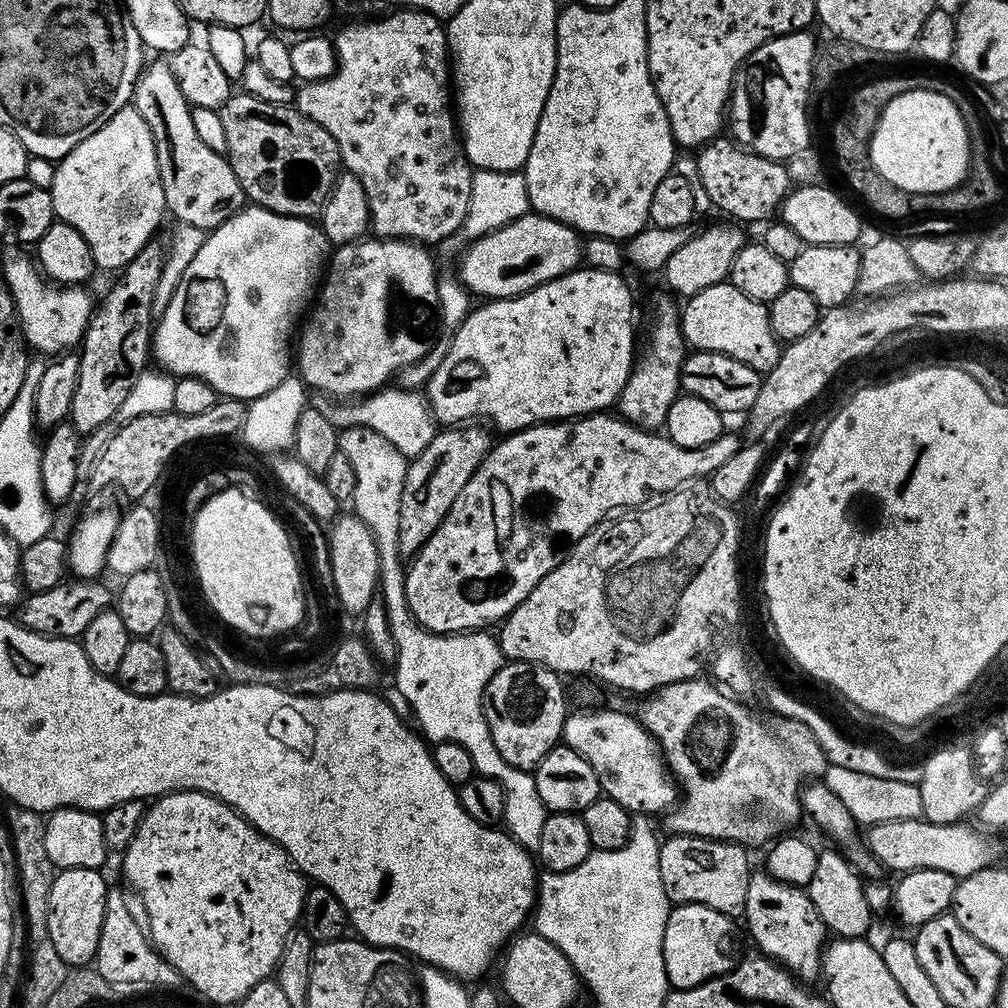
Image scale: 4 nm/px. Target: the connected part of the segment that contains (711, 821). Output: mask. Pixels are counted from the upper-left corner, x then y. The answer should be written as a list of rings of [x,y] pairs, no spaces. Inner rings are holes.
[[[708,678],[667,684],[645,700],[648,701],[638,711],[638,719],[660,745],[660,755],[664,757],[668,771],[682,793],[678,803],[666,816],[669,833],[753,846],[767,845],[781,834],[795,829],[792,827],[802,820],[802,789],[806,782],[823,777],[829,765],[822,746],[818,746],[818,738],[814,738],[814,734],[810,734],[802,722],[780,718],[775,721],[777,729],[771,728],[762,717],[755,716],[744,705],[743,699],[729,694]],[[780,744],[789,762],[796,768],[783,768],[780,765]]]

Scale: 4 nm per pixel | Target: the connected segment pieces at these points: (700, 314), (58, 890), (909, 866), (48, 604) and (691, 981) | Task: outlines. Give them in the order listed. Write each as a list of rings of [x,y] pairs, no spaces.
[[[727,282],[712,285],[687,297],[685,304],[688,305],[683,305],[680,313],[680,328],[685,341],[693,349],[721,352],[738,362],[746,362],[746,366],[761,374],[778,366],[782,344],[770,326],[765,305],[759,304],[754,298],[746,298],[742,290]]]
[[[61,868],[55,873],[49,898],[47,943],[58,950],[58,958],[70,966],[88,966],[96,959],[98,938],[102,938],[102,918],[106,914],[106,902],[110,885],[104,881],[103,871],[95,868]]]
[[[902,818],[871,825],[867,829],[868,836],[866,832],[866,843],[868,851],[880,863],[881,869],[888,871],[889,868],[895,874],[914,870],[946,870],[946,874],[963,878],[981,872],[999,861],[996,860],[1000,856],[1000,844],[995,840],[997,837],[976,828],[971,828],[968,822],[935,824],[923,818]]]
[[[72,578],[63,584],[54,586],[50,590],[28,592],[19,601],[20,616],[18,623],[31,632],[43,636],[63,636],[65,638],[79,638],[83,636],[90,621],[98,618],[98,614],[109,611],[114,600],[114,592],[103,584],[100,578]]]
[[[678,904],[675,905],[669,911],[668,917],[666,918],[666,930],[662,934],[662,958],[664,959],[664,965],[666,966],[666,978],[668,979],[669,985],[673,989],[677,988],[697,988],[702,982],[707,980],[713,980],[719,976],[724,976],[734,965],[740,963],[742,959],[742,951],[740,952],[740,932],[736,929],[737,921],[733,917],[722,914],[718,910],[710,910],[710,906],[702,906],[701,904]]]

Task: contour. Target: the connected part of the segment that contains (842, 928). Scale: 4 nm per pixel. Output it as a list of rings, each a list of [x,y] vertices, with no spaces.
[[[831,851],[819,853],[818,862],[814,866],[814,875],[806,885],[808,897],[810,902],[814,902],[814,910],[818,910],[818,918],[822,918],[825,929],[833,937],[842,940],[865,939],[869,935],[867,932],[871,930],[874,919],[872,907],[866,902],[865,881],[843,852]]]

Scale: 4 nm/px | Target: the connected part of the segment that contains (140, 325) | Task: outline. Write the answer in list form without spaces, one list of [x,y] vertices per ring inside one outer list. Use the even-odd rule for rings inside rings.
[[[149,242],[137,256],[132,259],[127,266],[125,266],[119,273],[116,285],[109,290],[104,296],[104,301],[95,305],[92,316],[88,320],[88,328],[84,331],[84,338],[82,341],[82,347],[79,349],[78,355],[80,358],[80,365],[78,366],[78,386],[74,389],[74,402],[70,402],[70,410],[68,411],[70,417],[70,423],[72,423],[77,433],[89,434],[95,432],[99,427],[102,427],[108,420],[116,417],[118,414],[119,407],[122,406],[122,402],[126,400],[126,396],[130,394],[131,388],[136,382],[136,377],[139,373],[145,371],[150,364],[150,339],[154,331],[154,317],[151,312],[151,299],[154,298],[154,290],[158,285],[159,275],[162,274],[163,264],[166,257],[166,252],[163,247],[156,245],[156,242]]]

